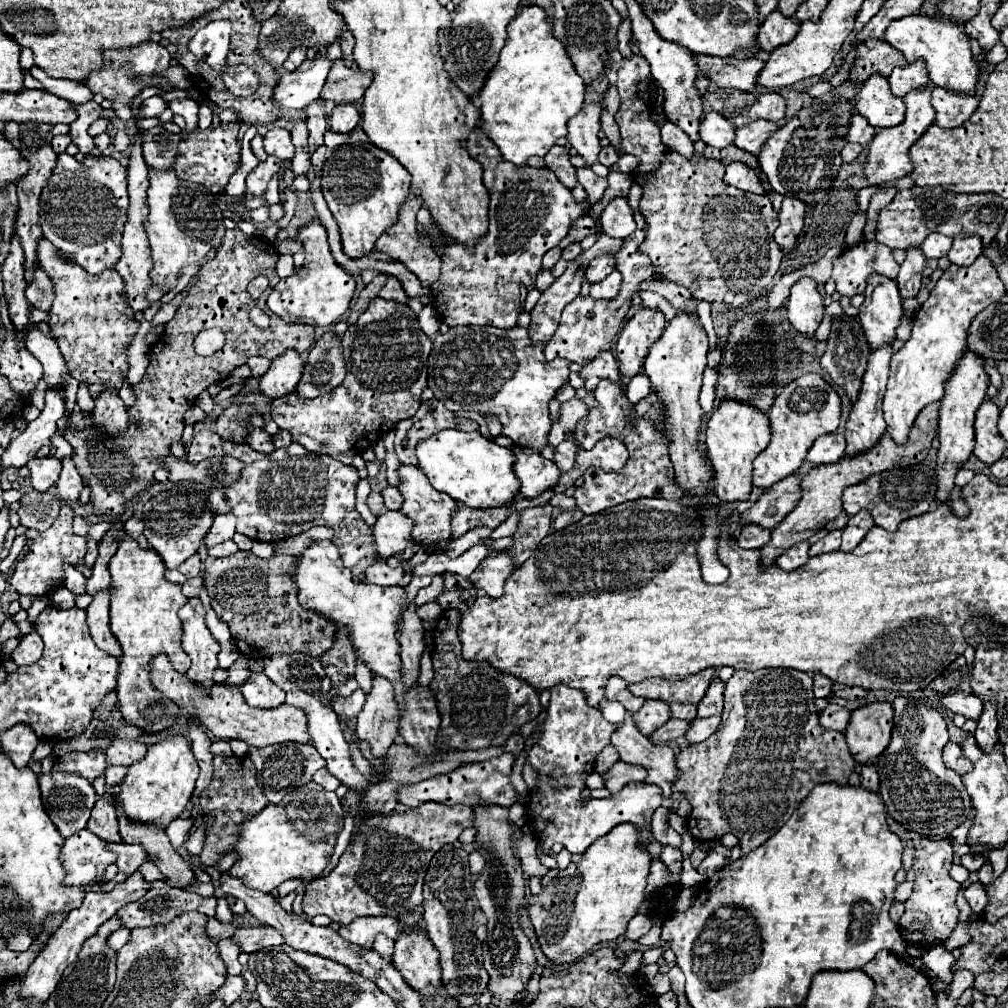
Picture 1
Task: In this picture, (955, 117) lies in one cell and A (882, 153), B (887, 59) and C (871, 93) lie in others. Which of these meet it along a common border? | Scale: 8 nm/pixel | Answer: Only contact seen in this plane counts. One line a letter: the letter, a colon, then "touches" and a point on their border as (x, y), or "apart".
A: touches (931, 105)
B: apart
C: apart

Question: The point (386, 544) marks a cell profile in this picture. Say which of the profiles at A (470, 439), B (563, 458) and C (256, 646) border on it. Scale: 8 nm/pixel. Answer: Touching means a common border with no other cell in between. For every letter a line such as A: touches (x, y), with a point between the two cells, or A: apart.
A: apart
B: apart
C: apart

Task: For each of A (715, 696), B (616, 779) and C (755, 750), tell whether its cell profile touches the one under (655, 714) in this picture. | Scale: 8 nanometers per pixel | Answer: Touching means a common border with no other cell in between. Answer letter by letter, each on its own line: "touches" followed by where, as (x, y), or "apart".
A: apart
B: apart
C: apart

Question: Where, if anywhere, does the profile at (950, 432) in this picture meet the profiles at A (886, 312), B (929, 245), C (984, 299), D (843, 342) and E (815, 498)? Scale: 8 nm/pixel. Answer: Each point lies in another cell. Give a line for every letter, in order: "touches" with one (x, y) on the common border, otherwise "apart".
A: apart
B: apart
C: touches (951, 375)
D: apart
E: touches (938, 417)

